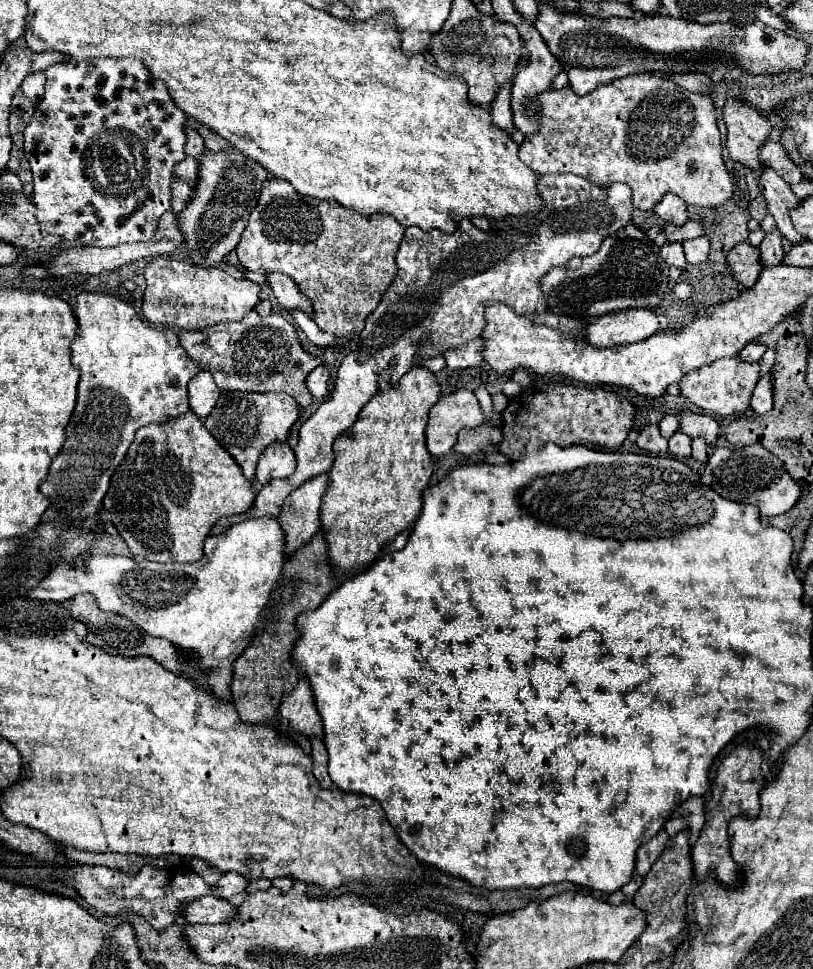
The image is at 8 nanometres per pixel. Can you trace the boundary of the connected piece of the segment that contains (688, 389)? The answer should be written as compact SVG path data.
M740 358L730 360L716 360L712 364L706 364L704 368L688 372L680 380L680 392L696 408L710 416L734 416L742 414L750 408L750 396L754 392L756 382L760 380L760 364L746 364Z

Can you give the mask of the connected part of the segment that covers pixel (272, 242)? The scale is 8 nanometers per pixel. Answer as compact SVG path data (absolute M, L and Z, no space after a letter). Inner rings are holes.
M280 178L264 182L258 206L236 246L238 260L250 270L276 270L290 276L314 308L312 320L322 332L334 334L336 348L356 340L366 314L376 310L380 296L396 278L396 252L404 226L392 216L364 216L338 202L324 202L298 194Z

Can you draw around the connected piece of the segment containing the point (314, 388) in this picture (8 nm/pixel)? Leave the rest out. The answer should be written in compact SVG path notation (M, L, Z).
M318 366L316 370L310 372L310 376L306 378L306 388L310 390L310 394L314 398L324 398L328 394L328 380L330 380L330 372L326 366Z

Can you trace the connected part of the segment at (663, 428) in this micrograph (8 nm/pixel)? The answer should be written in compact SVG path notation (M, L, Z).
M664 416L660 420L660 432L664 438L670 438L676 430L680 430L680 416Z

